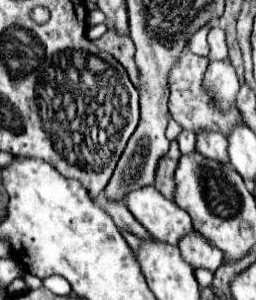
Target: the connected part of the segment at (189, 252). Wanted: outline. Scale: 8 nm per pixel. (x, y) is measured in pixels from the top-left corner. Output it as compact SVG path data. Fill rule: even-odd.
M197 231L183 237L179 243L181 257L193 267L193 269L209 269L211 273L217 271L217 267L223 263L223 253L215 247L211 247Z

